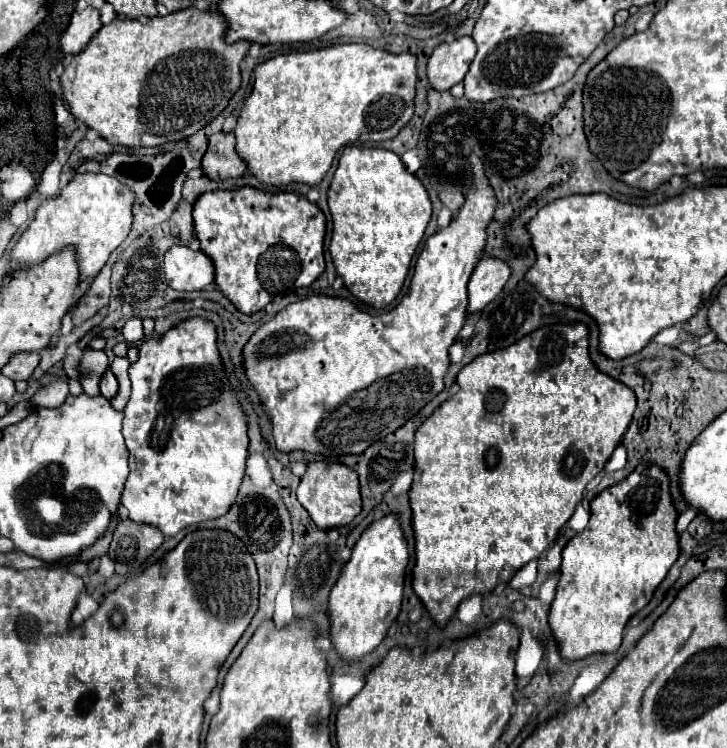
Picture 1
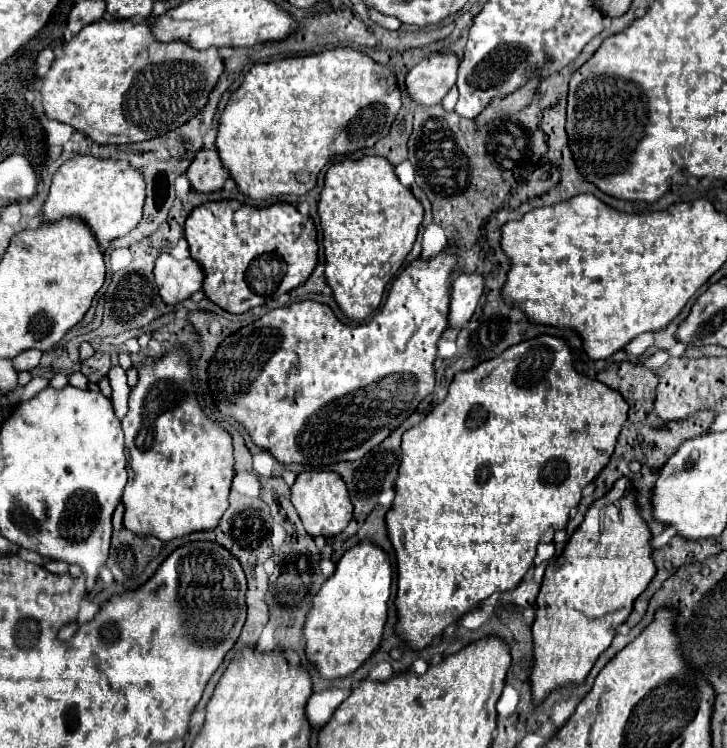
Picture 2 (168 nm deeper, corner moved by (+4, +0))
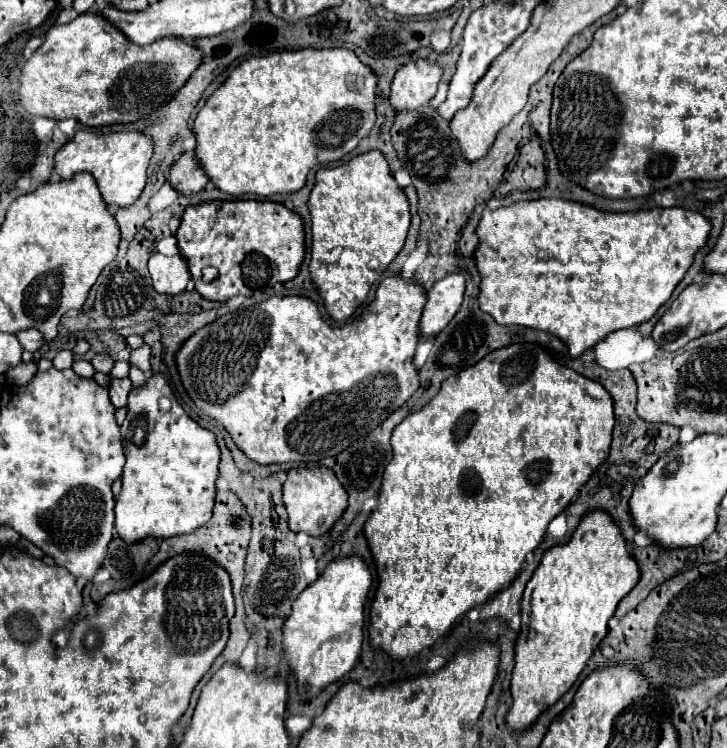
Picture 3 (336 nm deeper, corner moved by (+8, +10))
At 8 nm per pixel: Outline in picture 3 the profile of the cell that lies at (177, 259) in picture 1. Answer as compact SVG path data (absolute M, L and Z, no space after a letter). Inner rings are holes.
M154 252L148 260L148 270L152 284L160 294L180 294L186 290L186 284L190 280L188 264L180 254L164 256L160 252Z

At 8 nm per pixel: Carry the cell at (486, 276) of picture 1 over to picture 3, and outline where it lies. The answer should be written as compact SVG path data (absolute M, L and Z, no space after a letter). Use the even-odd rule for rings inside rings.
M458 272L448 274L428 290L428 302L420 318L422 336L434 336L448 326L464 302L464 290L466 280Z

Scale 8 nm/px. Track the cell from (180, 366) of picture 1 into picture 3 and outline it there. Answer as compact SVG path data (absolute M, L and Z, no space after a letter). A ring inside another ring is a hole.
M152 374L144 386L132 388L128 394L128 414L122 422L120 430L122 442L126 450L126 463L122 474L122 492L116 498L116 532L128 544L142 540L144 536L154 538L170 538L178 534L188 534L200 526L204 526L212 518L214 496L216 496L216 480L220 466L220 448L216 442L216 434L202 428L194 422L184 408L178 404L168 380L164 374Z

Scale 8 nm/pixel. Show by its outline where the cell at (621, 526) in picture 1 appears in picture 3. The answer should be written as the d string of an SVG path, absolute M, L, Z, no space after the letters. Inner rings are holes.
M592 510L584 514L578 528L566 544L552 546L540 560L536 572L526 584L522 598L522 628L516 640L516 666L512 672L512 706L506 716L510 728L524 730L536 722L542 710L552 706L562 694L566 694L584 670L594 648L608 632L608 620L614 616L618 602L640 580L640 568L630 554L630 546L624 540L620 526L604 510Z

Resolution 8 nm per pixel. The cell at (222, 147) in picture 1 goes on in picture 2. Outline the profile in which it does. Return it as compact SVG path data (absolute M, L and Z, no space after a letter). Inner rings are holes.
M200 150L194 162L188 166L186 176L192 190L196 192L216 192L230 178L228 170L222 166L216 150Z

